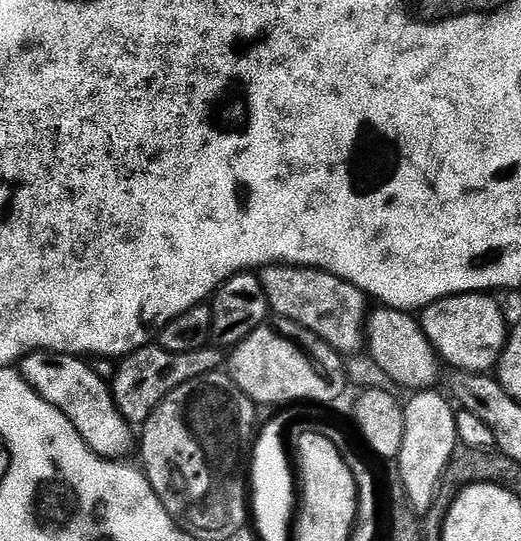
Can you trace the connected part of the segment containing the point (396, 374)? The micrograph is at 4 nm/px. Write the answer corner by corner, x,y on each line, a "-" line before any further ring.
378,308
366,322
366,346
372,360
384,370
391,383
410,388
430,388
435,385
440,359
421,325
409,313
391,308

